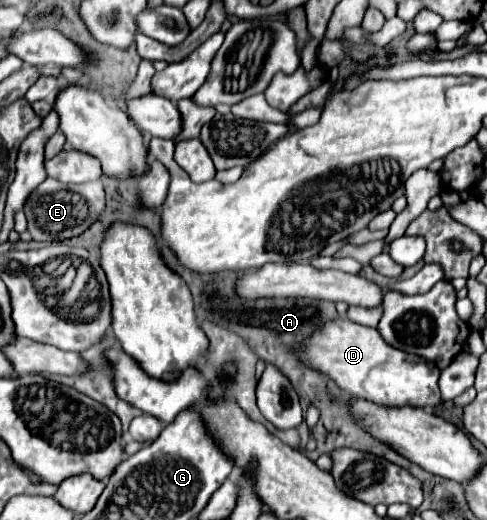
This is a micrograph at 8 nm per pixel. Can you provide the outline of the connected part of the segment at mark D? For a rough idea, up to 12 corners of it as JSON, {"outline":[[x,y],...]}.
{"outline":[[328,321],[302,359],[382,407],[440,405],[440,371]]}

